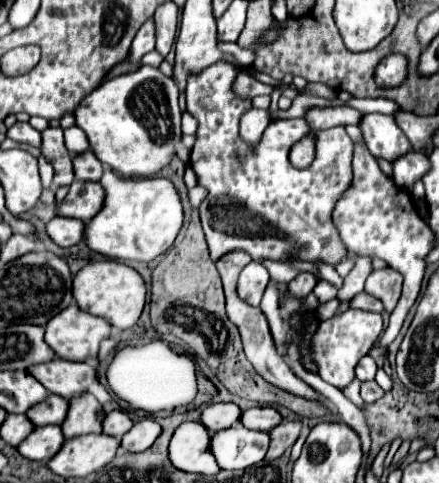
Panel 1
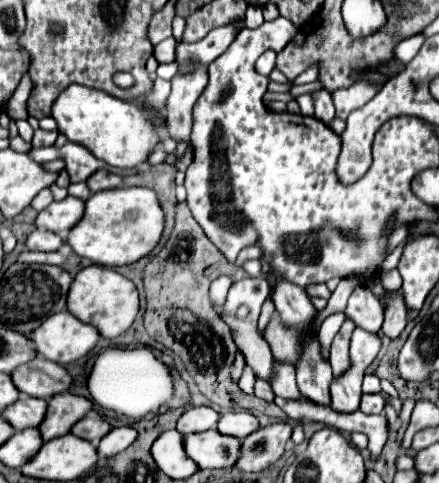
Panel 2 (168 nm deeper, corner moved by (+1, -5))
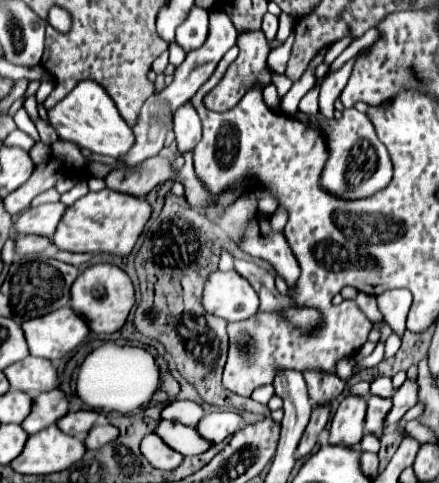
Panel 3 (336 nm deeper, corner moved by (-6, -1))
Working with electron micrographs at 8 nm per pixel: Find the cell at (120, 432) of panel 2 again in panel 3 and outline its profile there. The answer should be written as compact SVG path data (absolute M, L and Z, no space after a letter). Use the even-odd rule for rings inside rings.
M99 418L99 422L89 430L89 434L85 438L85 446L89 450L97 450L115 438L117 438L117 430L105 418Z

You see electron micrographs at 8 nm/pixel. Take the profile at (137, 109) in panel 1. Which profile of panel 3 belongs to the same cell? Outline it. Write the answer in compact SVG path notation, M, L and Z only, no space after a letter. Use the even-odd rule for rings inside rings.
M93 80L79 82L61 102L57 102L47 112L47 120L55 128L55 132L59 134L61 140L71 140L79 148L87 148L93 154L103 154L103 156L119 158L135 142L135 136L133 136L131 128L125 124L125 120L119 116L115 102Z

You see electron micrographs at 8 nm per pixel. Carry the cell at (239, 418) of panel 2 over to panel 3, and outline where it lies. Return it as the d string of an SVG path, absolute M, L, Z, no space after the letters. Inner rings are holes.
M213 412L213 414L205 414L199 420L199 426L195 426L195 430L199 430L199 436L207 438L207 442L219 444L237 430L239 422L241 416L235 412Z

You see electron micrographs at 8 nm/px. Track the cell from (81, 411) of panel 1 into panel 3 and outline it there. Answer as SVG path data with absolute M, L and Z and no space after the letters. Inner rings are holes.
M49 390L33 398L31 414L23 420L21 428L27 434L35 434L51 424L55 424L59 418L63 418L69 412L69 400L61 390Z

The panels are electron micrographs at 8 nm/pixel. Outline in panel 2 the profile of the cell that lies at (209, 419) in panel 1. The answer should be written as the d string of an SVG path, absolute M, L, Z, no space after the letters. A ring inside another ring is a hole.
M202 406L202 408L188 408L180 420L178 420L178 430L182 434L194 434L194 432L204 432L210 428L216 428L216 422L220 420L220 414L214 408Z

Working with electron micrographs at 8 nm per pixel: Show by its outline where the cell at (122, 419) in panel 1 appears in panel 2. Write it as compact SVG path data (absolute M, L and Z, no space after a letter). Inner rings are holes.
M86 416L82 418L74 428L72 428L72 434L92 442L92 444L98 444L100 438L104 438L104 434L108 434L108 430L112 430L110 422L98 418L98 420L92 420L92 416Z

